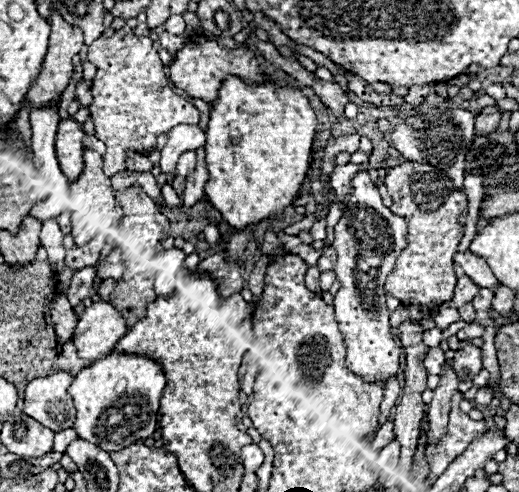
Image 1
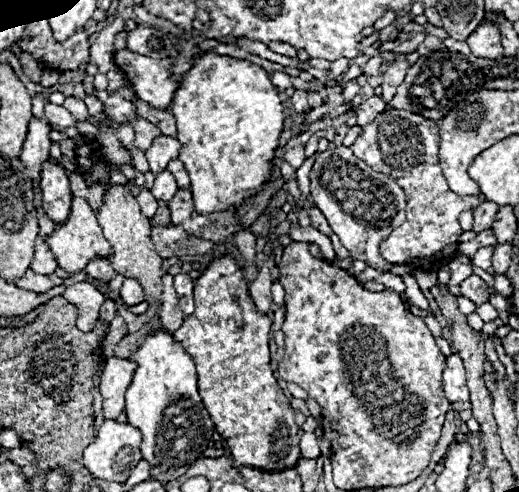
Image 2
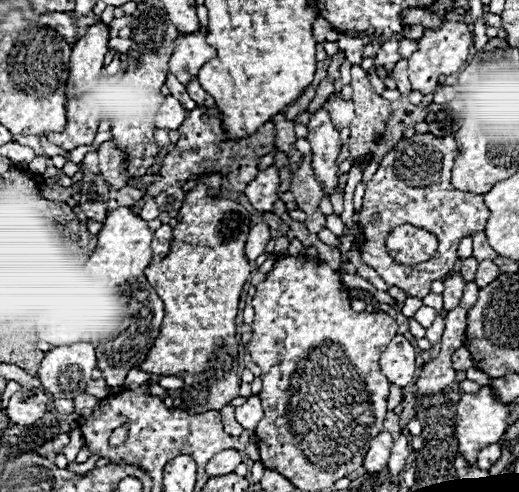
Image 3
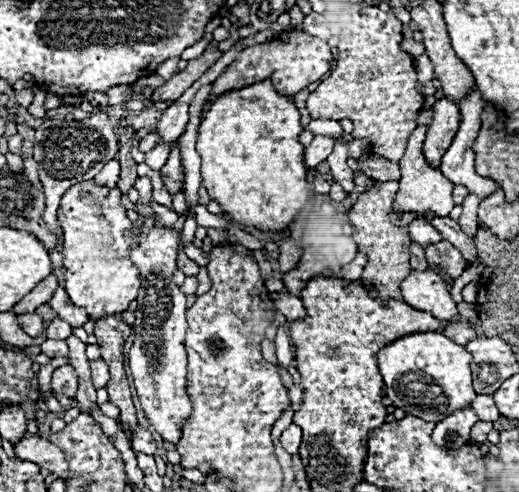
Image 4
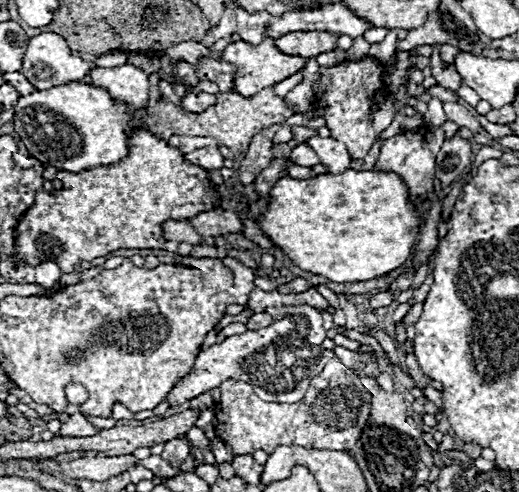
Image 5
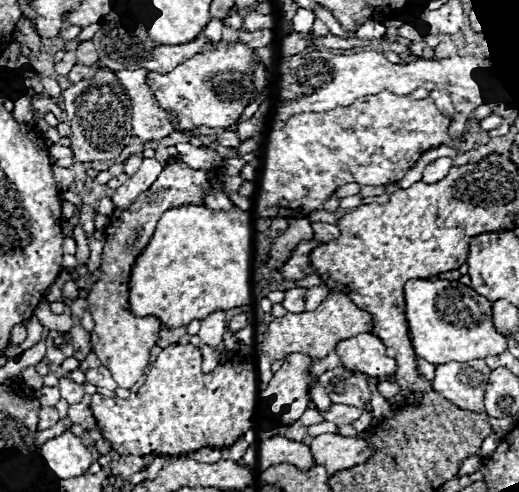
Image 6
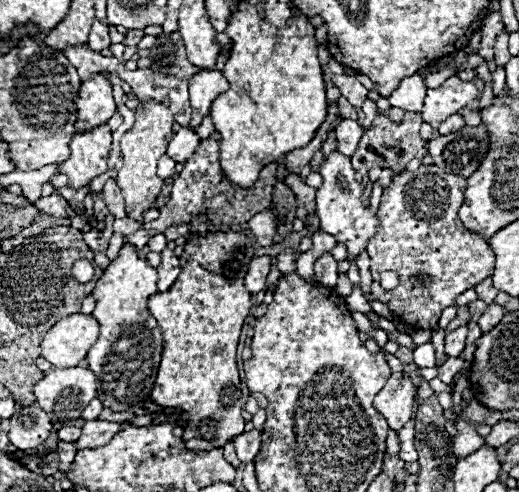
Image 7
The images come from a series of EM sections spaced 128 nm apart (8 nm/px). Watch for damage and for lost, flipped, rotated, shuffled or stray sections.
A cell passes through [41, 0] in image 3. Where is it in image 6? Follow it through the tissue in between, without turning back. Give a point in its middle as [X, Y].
[181, 471]

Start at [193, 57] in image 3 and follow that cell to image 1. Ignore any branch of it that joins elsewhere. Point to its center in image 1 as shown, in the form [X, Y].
[186, 137]

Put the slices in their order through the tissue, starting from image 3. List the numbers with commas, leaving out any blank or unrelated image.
3, 7, 2, 5, 1, 4, 6

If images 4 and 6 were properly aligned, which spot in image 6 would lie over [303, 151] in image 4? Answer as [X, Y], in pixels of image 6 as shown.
[208, 312]

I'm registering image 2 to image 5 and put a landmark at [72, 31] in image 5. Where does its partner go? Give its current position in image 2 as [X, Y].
[77, 439]

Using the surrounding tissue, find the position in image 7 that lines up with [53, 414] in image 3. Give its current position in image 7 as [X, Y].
[55, 437]

